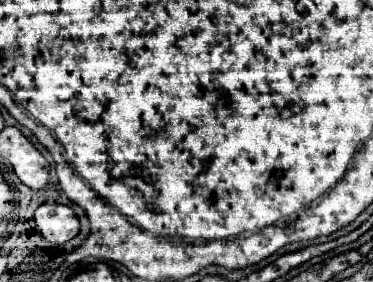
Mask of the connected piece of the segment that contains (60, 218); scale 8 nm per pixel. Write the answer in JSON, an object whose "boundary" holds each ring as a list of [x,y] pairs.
{"boundary":[[[41,204],[35,210],[35,222],[45,240],[53,244],[65,244],[79,234],[79,218],[65,204]]]}

